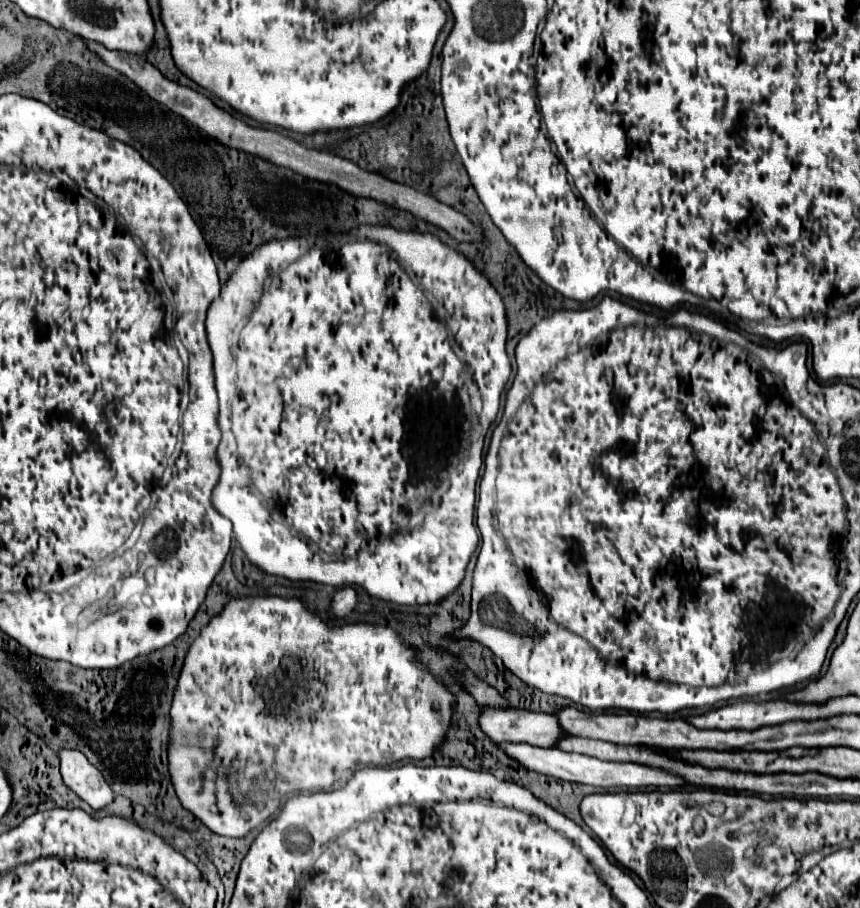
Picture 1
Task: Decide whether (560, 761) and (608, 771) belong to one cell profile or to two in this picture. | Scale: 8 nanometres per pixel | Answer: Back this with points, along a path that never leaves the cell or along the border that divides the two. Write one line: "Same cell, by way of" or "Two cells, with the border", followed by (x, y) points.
Same cell, by way of (584, 766)

